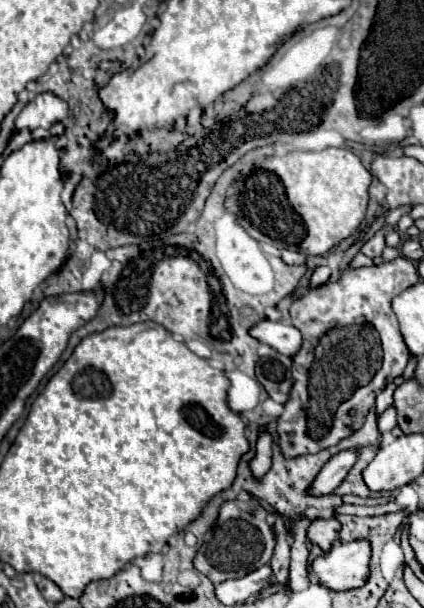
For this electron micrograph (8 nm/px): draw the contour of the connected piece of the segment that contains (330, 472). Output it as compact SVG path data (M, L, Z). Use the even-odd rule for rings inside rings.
M353 449L345 451L345 453L337 453L333 455L321 469L321 473L313 479L313 485L309 485L307 493L313 497L321 497L321 495L329 495L333 493L333 489L337 489L337 485L345 479L345 475L349 473L349 469L355 465L357 461L357 453Z

